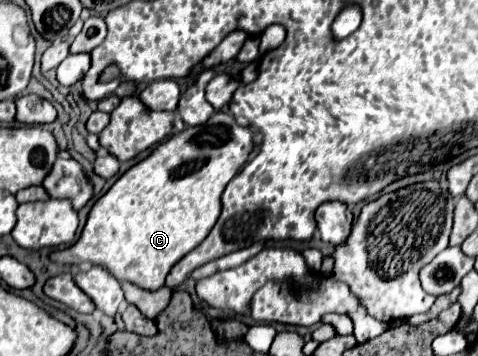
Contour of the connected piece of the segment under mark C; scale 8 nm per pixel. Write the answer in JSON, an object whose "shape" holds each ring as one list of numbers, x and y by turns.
{"shape":[[216,111,206,125,186,127,178,135,172,135,154,149,150,157,128,169,110,191,96,201,80,239,62,251,50,255,56,263,92,263,106,267,118,281,130,281,142,289,156,291,164,285,168,271,194,247,198,247,220,215,220,195,226,183,246,165,248,155,254,149,254,131,242,127,228,111]]}

